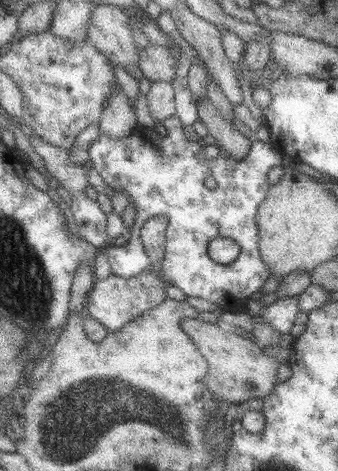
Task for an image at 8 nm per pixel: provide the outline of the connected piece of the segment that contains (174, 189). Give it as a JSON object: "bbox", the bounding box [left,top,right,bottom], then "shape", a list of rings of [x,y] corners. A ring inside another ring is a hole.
{"bbox":[88,115,284,305],"shape":[[[176,115],[161,123],[168,129],[166,136],[158,133],[158,129],[138,126],[132,135],[125,138],[115,138],[101,133],[90,145],[88,153],[94,168],[103,177],[106,185],[115,187],[119,193],[127,193],[132,199],[132,205],[140,213],[140,227],[134,229],[134,237],[130,241],[130,253],[110,253],[113,273],[126,279],[136,278],[152,270],[152,259],[148,254],[143,240],[143,229],[149,219],[156,216],[168,216],[171,224],[169,229],[169,243],[167,257],[164,263],[164,280],[180,288],[188,297],[202,298],[220,305],[224,298],[232,301],[248,301],[261,295],[264,283],[274,275],[272,267],[264,262],[262,256],[261,229],[259,213],[263,203],[273,188],[270,172],[279,166],[284,155],[273,144],[264,141],[255,142],[253,150],[245,160],[230,157],[221,153],[217,158],[208,157],[204,140],[193,140],[187,134],[185,123]],[[213,177],[219,184],[215,189],[208,187],[208,179]],[[217,237],[231,237],[240,243],[242,254],[236,262],[222,265],[210,256],[210,247]]]}

